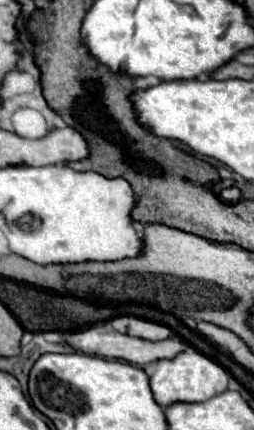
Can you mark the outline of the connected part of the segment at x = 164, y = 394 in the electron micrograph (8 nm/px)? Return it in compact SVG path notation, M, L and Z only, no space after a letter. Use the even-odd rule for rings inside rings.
M186 350L178 354L174 360L158 360L156 362L156 372L150 376L150 386L154 392L154 400L166 408L166 404L176 404L176 402L206 402L224 390L228 390L228 380L230 374L212 358L198 350Z

